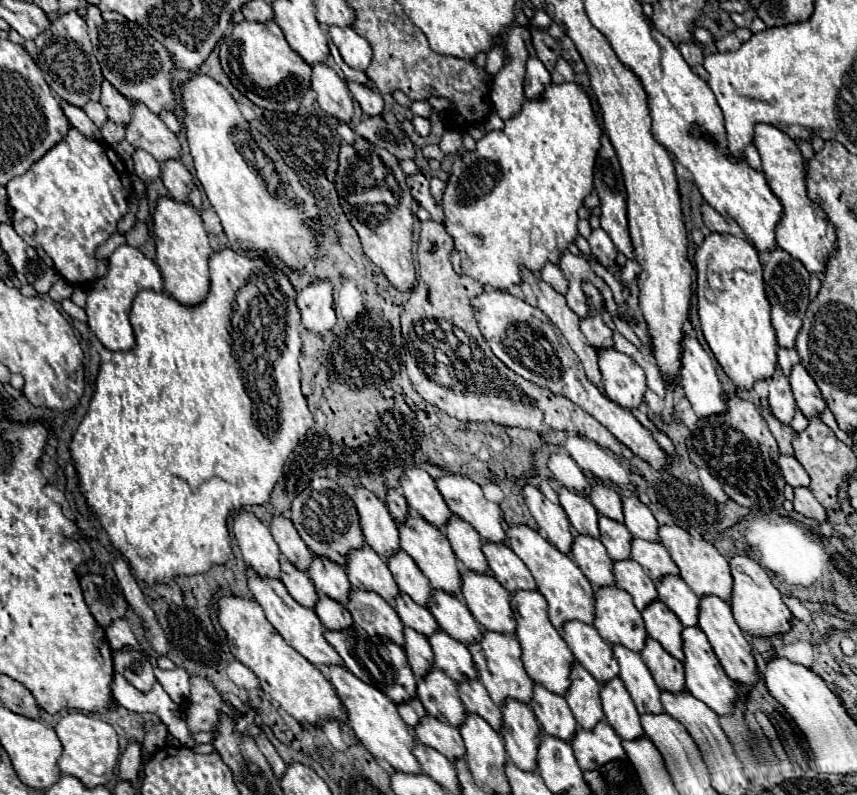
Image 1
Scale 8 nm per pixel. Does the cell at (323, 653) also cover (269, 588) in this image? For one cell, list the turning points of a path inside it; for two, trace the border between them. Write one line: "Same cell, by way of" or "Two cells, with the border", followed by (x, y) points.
Same cell, by way of (315, 655), (270, 594)

